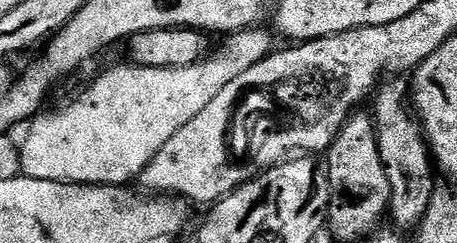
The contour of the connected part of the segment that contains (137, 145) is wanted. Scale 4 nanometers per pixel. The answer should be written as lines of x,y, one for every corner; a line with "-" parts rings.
259,28
240,30
228,37
223,54
204,60
189,68
145,68
144,66
115,66
107,70
76,102
67,106
64,114
40,113
26,127
27,135
18,143
22,177
54,182
76,182
86,186
122,186
131,184
157,156
161,148
180,128
185,128
193,116
198,116
241,72
253,68
261,59
272,53
273,46
263,42

